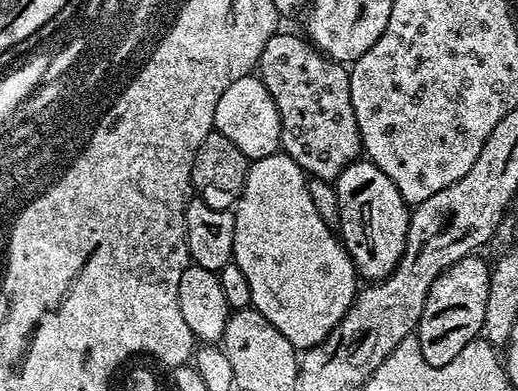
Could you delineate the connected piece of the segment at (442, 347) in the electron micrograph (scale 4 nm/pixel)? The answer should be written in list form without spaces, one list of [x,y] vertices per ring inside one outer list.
[[[481,254],[465,255],[452,265],[430,286],[424,313],[416,328],[420,353],[433,367],[443,367],[473,339],[483,334],[485,305],[488,302],[491,264],[481,259]]]

